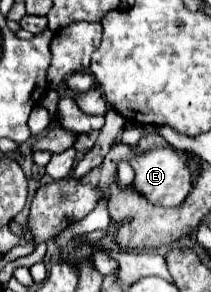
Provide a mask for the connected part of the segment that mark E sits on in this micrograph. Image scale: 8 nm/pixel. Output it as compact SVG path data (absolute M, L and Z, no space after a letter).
M153 149L133 159L131 165L135 169L132 185L146 199L155 201L155 205L163 205L163 207L179 205L191 191L191 175L189 175L189 169L185 167L185 157L175 149Z

